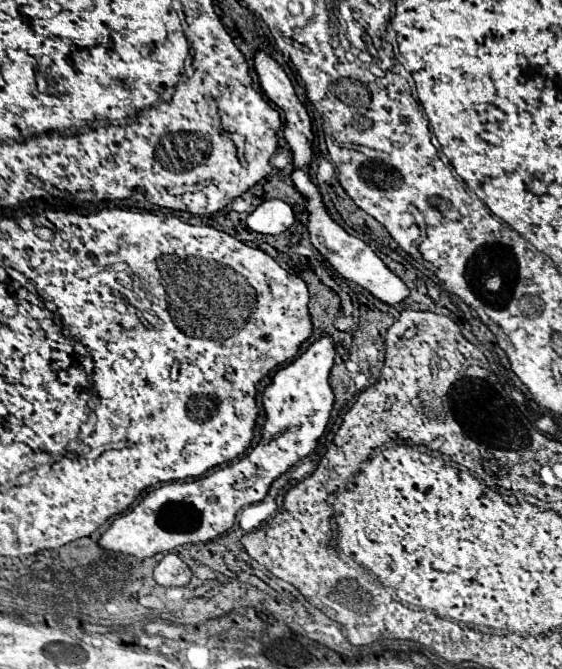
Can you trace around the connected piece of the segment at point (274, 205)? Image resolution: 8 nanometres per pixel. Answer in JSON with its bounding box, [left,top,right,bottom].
[247,199,295,235]

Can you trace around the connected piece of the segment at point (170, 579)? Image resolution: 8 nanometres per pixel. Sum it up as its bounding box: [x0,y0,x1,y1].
[153,553,191,587]

